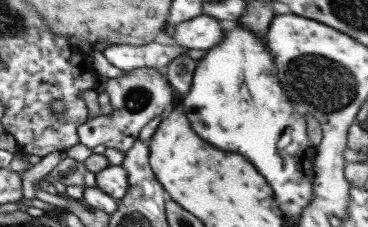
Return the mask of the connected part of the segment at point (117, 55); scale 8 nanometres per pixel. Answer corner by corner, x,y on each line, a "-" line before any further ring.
158,39
145,45
110,45
101,53
117,69
129,71
150,67
164,73
166,65
186,50
189,49

